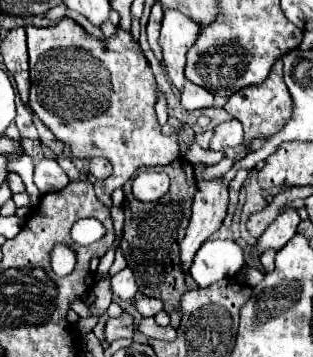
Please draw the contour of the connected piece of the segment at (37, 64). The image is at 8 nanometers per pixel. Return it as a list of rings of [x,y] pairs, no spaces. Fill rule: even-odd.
[[[63,18],[59,24],[49,28],[25,26],[25,30],[31,64],[29,106],[41,118],[41,122],[55,134],[57,140],[71,146],[75,158],[103,156],[113,164],[113,176],[94,183],[97,198],[107,208],[111,206],[111,192],[115,188],[121,188],[135,174],[135,170],[149,166],[167,166],[181,156],[179,138],[175,134],[161,134],[161,126],[155,118],[157,82],[147,58],[141,52],[141,46],[133,40],[129,30],[117,26],[117,32],[111,38],[99,40],[71,18]]]

